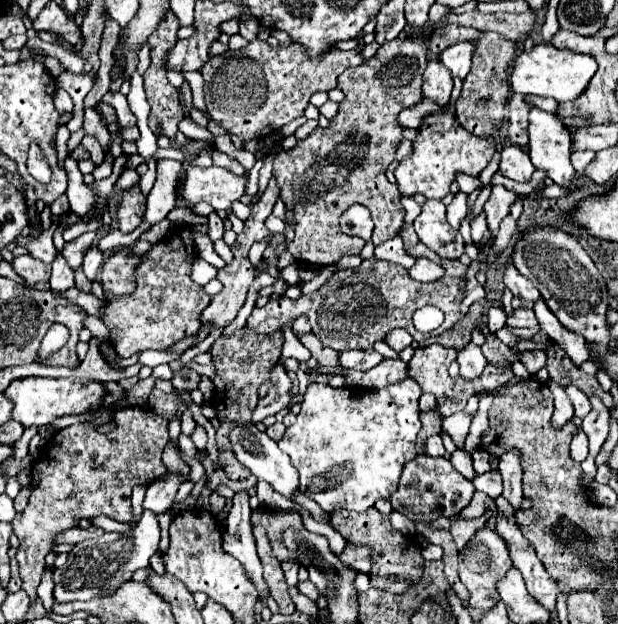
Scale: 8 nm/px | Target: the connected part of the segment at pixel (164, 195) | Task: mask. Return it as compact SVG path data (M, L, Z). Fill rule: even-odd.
M172 159L156 161L156 183L148 193L148 207L146 207L144 221L154 225L166 219L166 215L174 209L174 203L178 199L176 189L180 177L182 177L180 161L172 161Z

